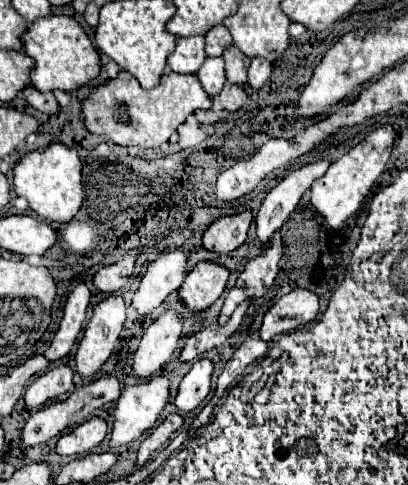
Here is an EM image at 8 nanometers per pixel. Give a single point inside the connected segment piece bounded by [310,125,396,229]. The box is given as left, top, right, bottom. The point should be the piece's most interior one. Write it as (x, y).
(339, 193)

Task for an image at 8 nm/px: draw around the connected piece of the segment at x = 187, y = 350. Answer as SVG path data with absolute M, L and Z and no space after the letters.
M240 303L236 307L236 311L230 315L230 319L228 319L228 323L224 327L220 327L218 321L216 321L214 325L210 325L206 329L194 333L192 337L188 337L188 341L186 341L186 345L184 345L182 353L180 353L180 361L196 361L196 357L202 355L204 351L222 345L238 329L246 309L248 309L248 303Z

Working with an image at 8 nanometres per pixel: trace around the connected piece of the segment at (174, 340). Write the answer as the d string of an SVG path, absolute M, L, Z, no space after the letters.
M172 309L164 311L142 335L140 347L134 357L134 373L138 377L150 377L166 367L172 353L178 347L182 335L180 315Z

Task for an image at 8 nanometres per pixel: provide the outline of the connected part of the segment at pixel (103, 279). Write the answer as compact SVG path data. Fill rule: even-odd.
M126 255L118 263L102 267L94 275L94 285L104 293L116 293L118 289L122 289L126 279L132 275L134 263L136 263L136 257L134 255Z

